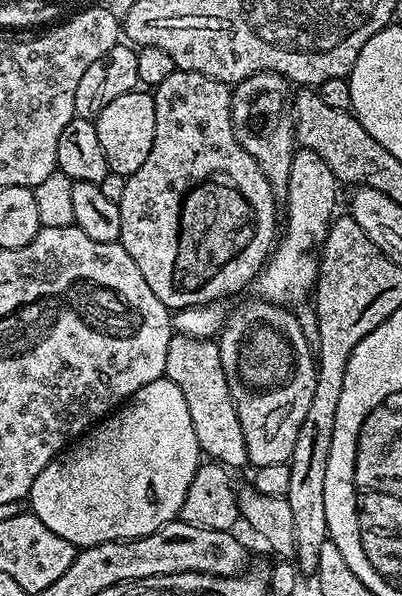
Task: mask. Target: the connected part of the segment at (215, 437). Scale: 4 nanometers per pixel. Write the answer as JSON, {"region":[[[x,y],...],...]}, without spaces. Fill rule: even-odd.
{"region":[[[173,334],[166,354],[164,376],[172,380],[174,386],[182,390],[182,398],[186,398],[186,410],[201,453],[209,461],[222,464],[229,470],[245,467],[248,464],[246,438],[242,438],[242,422],[238,422],[236,407],[230,398],[230,386],[226,386],[219,343],[212,338]]]}

